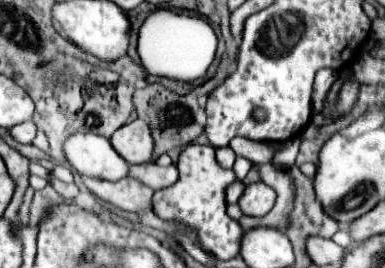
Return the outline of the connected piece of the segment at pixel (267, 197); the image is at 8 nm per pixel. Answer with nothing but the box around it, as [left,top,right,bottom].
[239,182,275,216]

